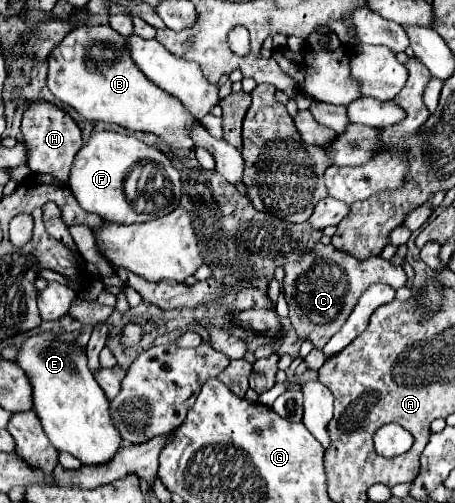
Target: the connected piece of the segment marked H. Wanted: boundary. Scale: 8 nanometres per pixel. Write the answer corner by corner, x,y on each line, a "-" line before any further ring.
39,101
39,103
31,103
25,107
21,133
23,133
23,143
27,149
27,167
33,173
49,173
57,177
59,181
67,183
71,161
83,145
81,129
77,127
77,123
63,109
51,103

